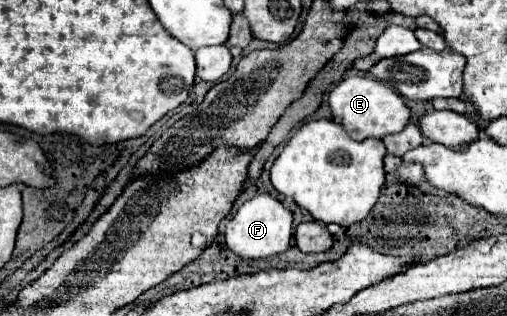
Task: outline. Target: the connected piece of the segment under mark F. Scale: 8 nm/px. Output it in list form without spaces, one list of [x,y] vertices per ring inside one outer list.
[[[257,194],[255,198],[247,200],[237,214],[229,220],[225,230],[225,242],[229,250],[239,254],[241,258],[267,258],[281,254],[289,248],[293,238],[293,216],[291,210],[285,208],[277,198],[271,194]]]

